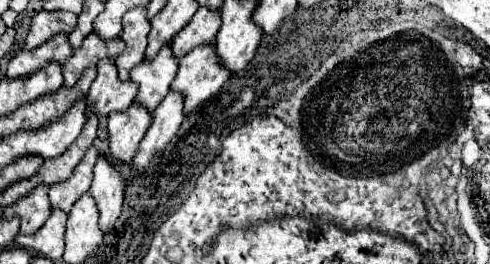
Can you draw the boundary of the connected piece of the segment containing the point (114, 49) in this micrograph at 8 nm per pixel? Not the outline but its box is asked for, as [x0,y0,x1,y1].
[63,31,125,87]

